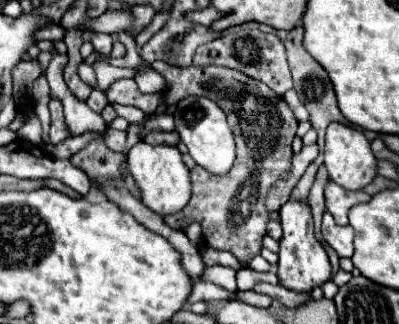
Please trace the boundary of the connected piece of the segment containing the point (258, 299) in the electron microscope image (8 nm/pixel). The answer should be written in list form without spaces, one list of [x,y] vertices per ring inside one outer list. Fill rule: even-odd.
[[[236,292],[240,300],[252,304],[252,306],[260,306],[260,308],[268,308],[272,304],[272,298],[270,296],[264,296],[264,294],[256,294],[256,292]]]

